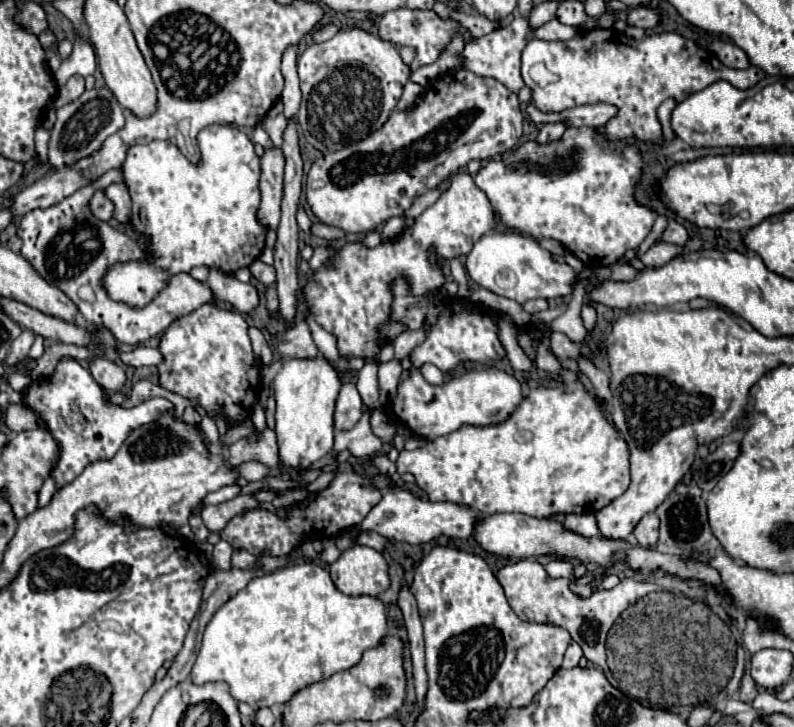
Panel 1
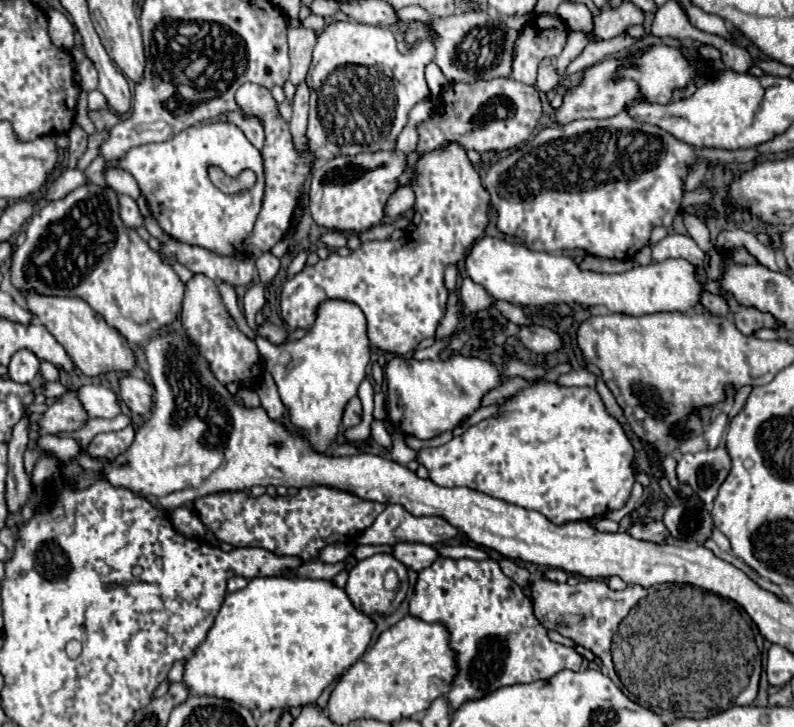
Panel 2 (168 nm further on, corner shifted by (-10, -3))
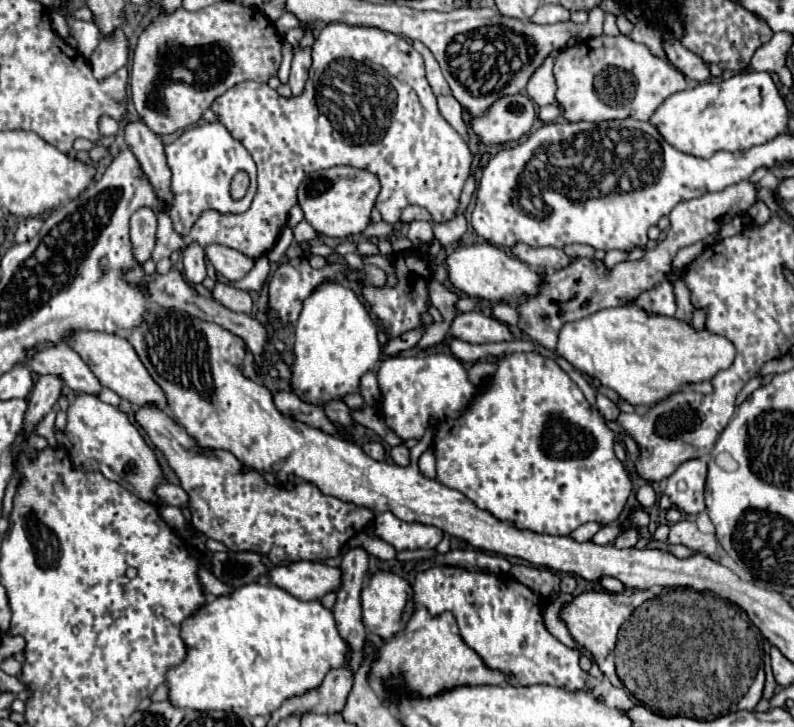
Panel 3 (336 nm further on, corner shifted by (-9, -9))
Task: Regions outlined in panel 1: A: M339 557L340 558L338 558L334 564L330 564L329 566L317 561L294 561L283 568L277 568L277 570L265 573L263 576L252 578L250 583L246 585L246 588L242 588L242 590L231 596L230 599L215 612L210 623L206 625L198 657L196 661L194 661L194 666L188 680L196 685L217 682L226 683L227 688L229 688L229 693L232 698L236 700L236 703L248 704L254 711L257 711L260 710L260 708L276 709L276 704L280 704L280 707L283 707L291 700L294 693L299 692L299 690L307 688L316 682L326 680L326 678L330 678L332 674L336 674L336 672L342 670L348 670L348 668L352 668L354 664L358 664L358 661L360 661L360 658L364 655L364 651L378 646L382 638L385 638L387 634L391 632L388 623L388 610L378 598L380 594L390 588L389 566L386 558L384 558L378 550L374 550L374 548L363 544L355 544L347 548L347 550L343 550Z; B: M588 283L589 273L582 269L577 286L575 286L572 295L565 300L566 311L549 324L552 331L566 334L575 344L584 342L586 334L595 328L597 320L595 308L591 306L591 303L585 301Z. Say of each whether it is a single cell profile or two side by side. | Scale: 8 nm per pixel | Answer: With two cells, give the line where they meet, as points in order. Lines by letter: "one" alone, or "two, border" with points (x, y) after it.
A: two, border (328, 566), (329, 576), (339, 591), (353, 596), (371, 595), (377, 597)
B: two, border (585, 301), (580, 308), (580, 315), (587, 332)

